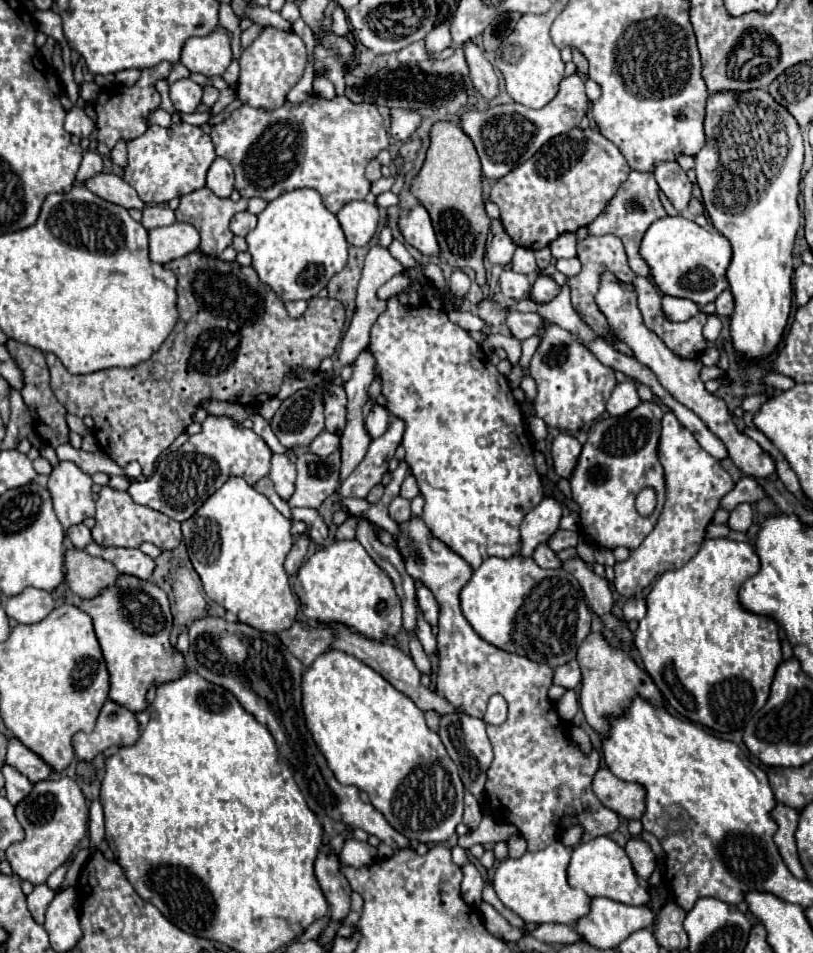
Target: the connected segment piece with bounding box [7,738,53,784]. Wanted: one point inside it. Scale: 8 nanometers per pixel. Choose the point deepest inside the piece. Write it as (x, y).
(32, 765)

